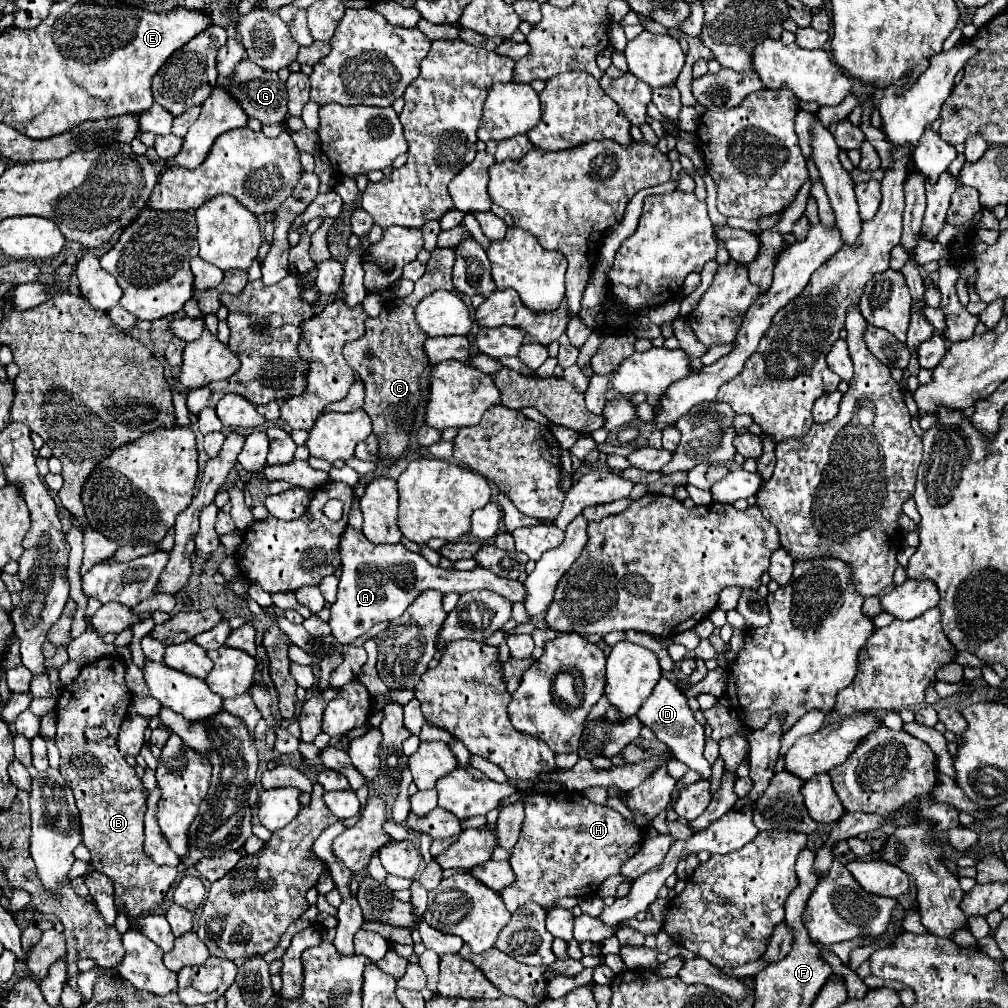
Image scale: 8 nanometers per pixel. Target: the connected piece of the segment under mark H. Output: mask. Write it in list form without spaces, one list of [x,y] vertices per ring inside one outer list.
[[[662,765],[646,777],[646,781],[628,791],[624,805],[634,813],[634,823],[614,809],[592,803],[582,793],[560,791],[528,795],[524,801],[526,817],[510,859],[516,879],[514,885],[502,891],[506,909],[514,913],[526,901],[536,901],[544,909],[550,909],[552,903],[562,897],[592,897],[602,881],[620,873],[622,863],[642,847],[644,827],[668,807],[674,785],[676,779],[672,779],[666,765]]]

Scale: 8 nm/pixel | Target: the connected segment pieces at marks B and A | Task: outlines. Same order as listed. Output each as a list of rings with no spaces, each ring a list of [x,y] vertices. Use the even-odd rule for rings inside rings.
[[[102,657],[90,665],[84,665],[80,675],[62,689],[62,695],[58,699],[58,729],[56,729],[56,745],[60,749],[60,773],[70,785],[76,807],[80,811],[80,821],[82,821],[82,843],[90,851],[90,865],[94,871],[104,873],[112,883],[114,883],[114,903],[118,911],[126,911],[128,919],[134,919],[140,913],[154,911],[170,885],[176,879],[176,867],[160,867],[150,861],[150,857],[144,853],[142,843],[144,843],[144,813],[146,813],[146,799],[148,799],[148,789],[144,787],[142,779],[136,775],[134,767],[126,763],[122,753],[118,753],[116,745],[116,735],[120,731],[122,721],[128,715],[128,703],[132,699],[126,681],[126,665],[120,657]],[[88,727],[104,727],[108,731],[108,737],[96,743],[88,743],[84,739],[84,729]]]
[[[346,527],[340,539],[340,559],[342,575],[338,585],[338,599],[330,607],[330,627],[332,635],[340,643],[352,643],[364,633],[368,633],[380,621],[398,619],[408,605],[426,589],[436,589],[442,593],[468,593],[476,589],[490,589],[504,595],[508,601],[524,601],[524,585],[512,579],[502,579],[482,567],[470,571],[454,571],[430,565],[420,553],[408,551],[402,543],[396,545],[374,545],[364,537],[362,531]]]

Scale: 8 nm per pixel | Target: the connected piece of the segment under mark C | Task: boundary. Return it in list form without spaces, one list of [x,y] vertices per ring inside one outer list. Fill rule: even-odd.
[[[436,247],[428,261],[426,275],[416,283],[414,293],[404,299],[388,301],[376,319],[366,321],[364,337],[344,347],[344,359],[366,385],[364,411],[372,419],[372,429],[380,441],[382,459],[384,457],[392,459],[408,447],[414,411],[420,401],[420,375],[426,375],[426,371],[430,369],[428,359],[424,355],[426,335],[422,335],[422,331],[414,321],[414,309],[418,301],[422,301],[432,291],[454,289],[452,285],[454,257],[456,257],[456,247],[450,247],[450,249]]]

